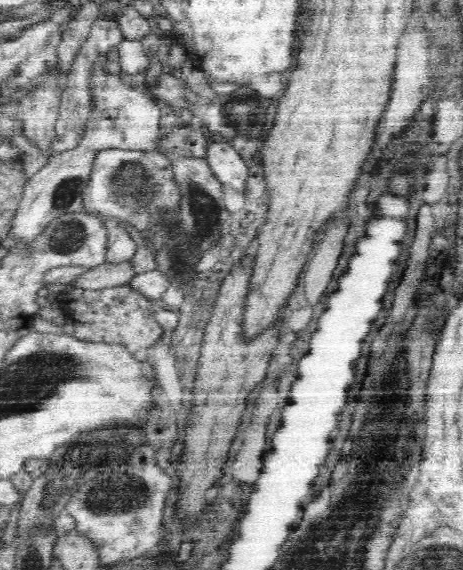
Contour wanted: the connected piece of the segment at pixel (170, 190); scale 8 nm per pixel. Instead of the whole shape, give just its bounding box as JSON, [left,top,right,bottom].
[82,148,179,235]

